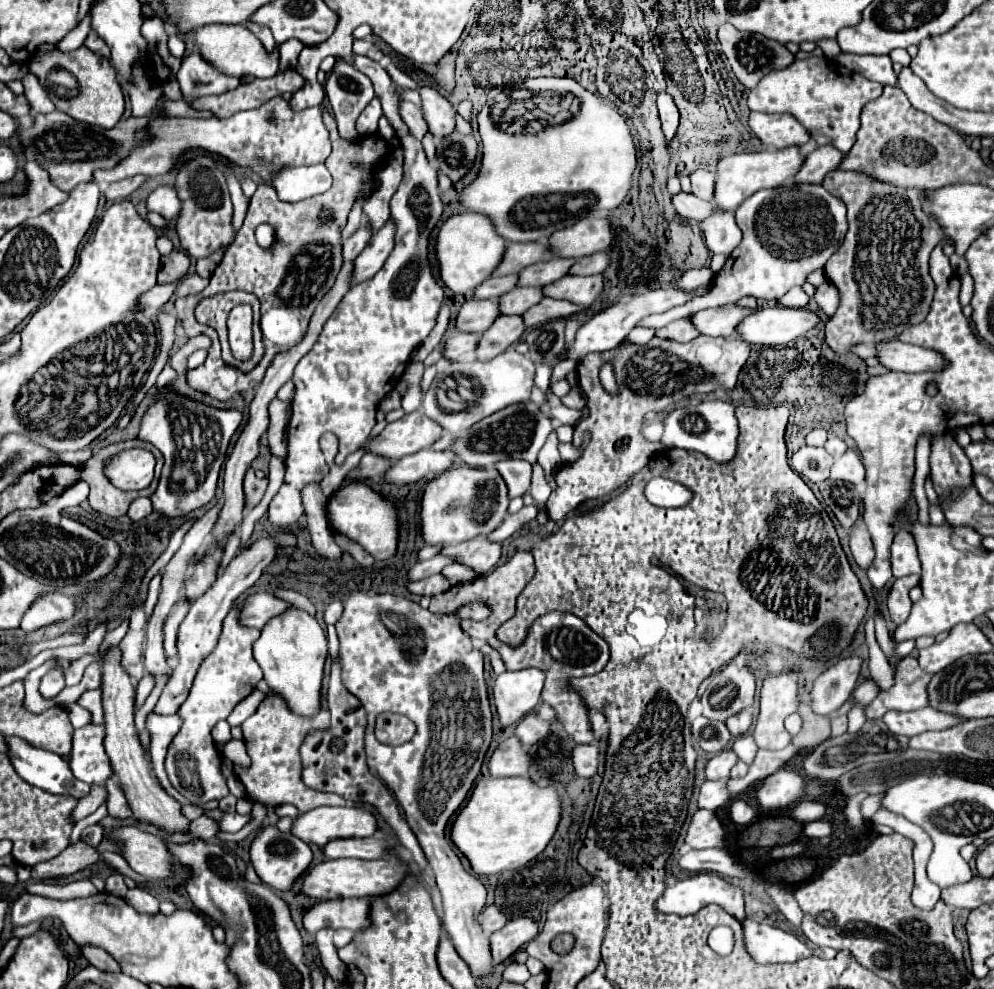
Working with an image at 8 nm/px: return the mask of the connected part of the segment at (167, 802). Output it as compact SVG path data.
M109 650L103 656L103 708L105 708L105 750L111 758L111 766L115 770L115 776L121 784L123 794L127 796L127 802L133 810L133 816L141 822L157 824L169 832L185 832L189 820L181 814L181 804L171 798L157 782L151 760L147 752L139 744L139 734L133 724L135 716L135 682L131 676L121 668L121 652Z

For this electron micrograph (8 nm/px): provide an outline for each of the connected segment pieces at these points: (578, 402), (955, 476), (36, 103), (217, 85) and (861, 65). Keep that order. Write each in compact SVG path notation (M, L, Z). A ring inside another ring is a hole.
M579 388L571 389L571 391L561 398L561 402L568 408L584 409L586 406L586 399Z
M947 432L941 436L933 436L931 442L931 478L935 484L935 492L943 494L951 486L967 486L971 484L971 464L965 456L963 448L955 442L955 438Z
M25 74L25 78L21 80L25 86L25 96L33 108L35 114L49 114L51 110L55 110L55 104L49 100L47 92L43 90L43 86L39 84L39 80L33 74Z
M193 52L181 60L177 78L185 98L223 94L241 84L241 78L215 70L215 66L211 66L199 52Z
M841 52L837 58L835 58L841 66L845 66L847 70L855 70L857 74L863 74L865 78L873 80L873 82L879 82L879 84L895 84L897 76L891 68L891 58L889 56L875 56L875 54L865 54L865 56L859 56L859 54L845 54Z

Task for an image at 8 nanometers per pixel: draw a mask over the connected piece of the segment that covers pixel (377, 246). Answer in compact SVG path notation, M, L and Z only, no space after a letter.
M389 218L365 246L365 250L355 258L355 274L353 284L371 278L387 260L395 246L395 220Z

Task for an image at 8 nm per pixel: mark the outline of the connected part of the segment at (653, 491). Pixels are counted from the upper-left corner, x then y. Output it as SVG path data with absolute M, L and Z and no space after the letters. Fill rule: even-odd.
M657 477L647 484L647 498L655 506L663 508L679 508L691 502L693 492L682 484L667 478Z

